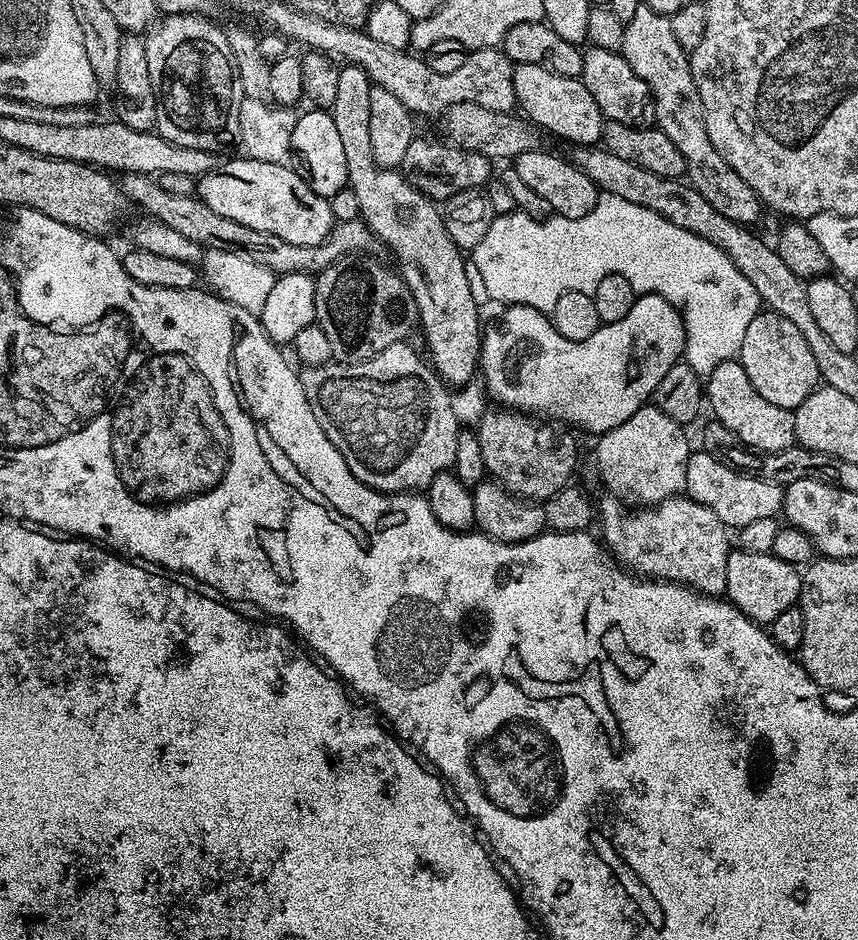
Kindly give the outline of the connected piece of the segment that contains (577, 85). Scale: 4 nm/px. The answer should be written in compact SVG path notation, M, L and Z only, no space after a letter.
M516 64L512 70L512 81L519 111L537 129L545 128L546 131L569 140L569 145L572 146L596 146L601 143L600 135L605 118L590 90L586 90L583 80L563 77L538 64Z

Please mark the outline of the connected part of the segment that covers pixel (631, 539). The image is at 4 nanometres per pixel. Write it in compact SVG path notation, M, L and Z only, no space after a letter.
M608 494L601 504L599 501L598 524L604 527L603 543L623 567L641 578L666 580L669 584L692 588L702 596L720 598L727 593L726 562L730 551L730 532L718 518L718 514L714 514L714 510L691 500L686 494L671 496L661 504L637 507L637 512L623 512L619 503L621 501L612 494Z

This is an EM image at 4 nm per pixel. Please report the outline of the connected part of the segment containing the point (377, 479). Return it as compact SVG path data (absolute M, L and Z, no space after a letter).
M401 342L394 346L386 346L386 350L382 350L382 354L358 362L356 372L348 372L348 376L344 376L344 364L339 362L308 366L303 369L304 372L299 373L302 390L306 390L306 398L310 402L310 410L314 410L314 418L318 418L318 426L322 426L326 438L330 438L330 442L334 442L338 454L342 454L342 458L346 458L346 466L350 466L350 474L354 474L354 478L358 478L358 482L362 482L379 492L415 492L427 489L428 484L434 482L434 478L438 474L449 471L453 467L454 450L458 446L458 434L462 431L461 426L456 423L454 412L451 409L449 391L444 390L443 384L436 377L439 375L429 367L425 357L421 353L420 357L410 345L411 343Z

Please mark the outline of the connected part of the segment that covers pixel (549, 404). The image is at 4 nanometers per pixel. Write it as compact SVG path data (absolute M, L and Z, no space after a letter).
M637 295L626 318L600 324L584 340L562 338L551 319L537 308L525 304L509 304L503 311L489 328L487 325L483 329L480 338L478 372L484 375L482 388L487 399L497 400L500 403L497 405L520 414L537 412L540 415L537 417L573 429L585 428L588 432L603 434L614 430L614 426L622 426L622 422L626 422L630 414L645 407L655 397L658 382L662 382L666 370L681 363L684 355L684 319L680 317L679 310L661 296Z

